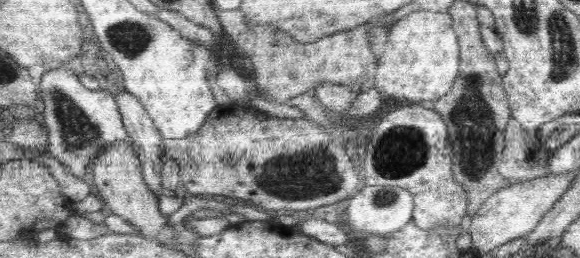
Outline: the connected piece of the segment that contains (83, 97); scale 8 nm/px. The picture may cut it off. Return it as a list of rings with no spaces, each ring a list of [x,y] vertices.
[[[63,65],[48,66],[38,88],[44,103],[43,116],[49,137],[47,152],[63,164],[67,173],[82,179],[92,167],[91,160],[97,158],[103,148],[129,139],[115,103],[114,90],[111,94],[111,90],[102,87],[99,90],[87,89],[81,85],[79,77]]]

